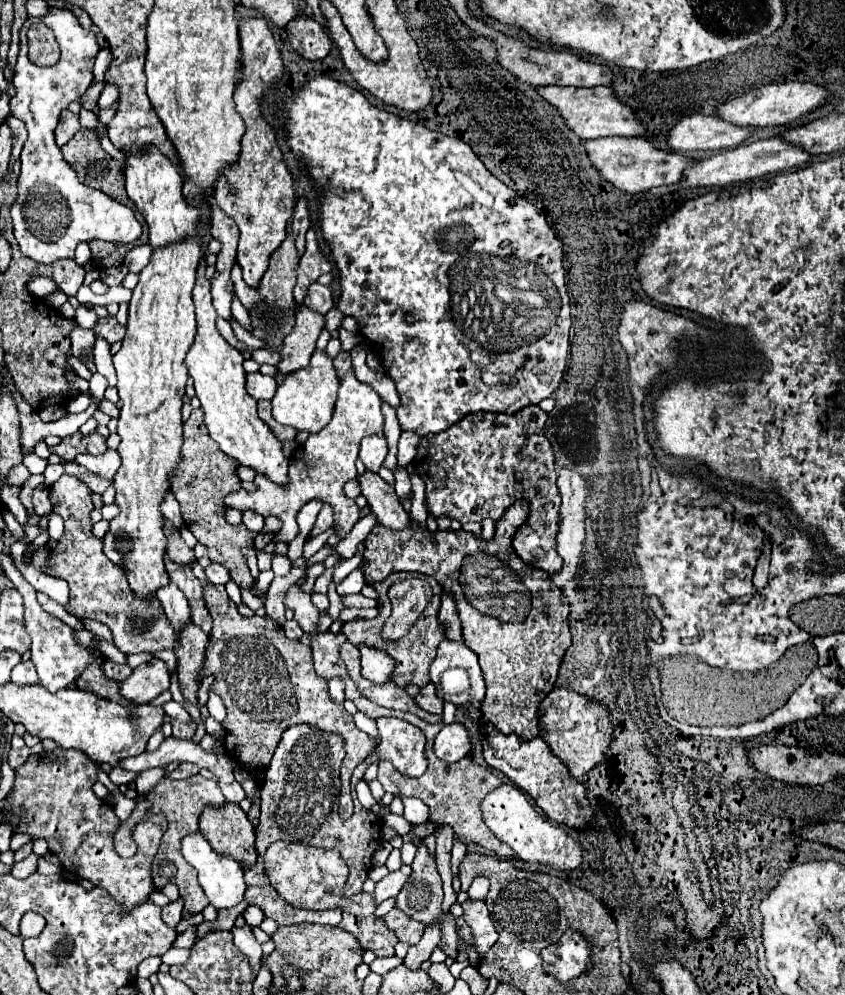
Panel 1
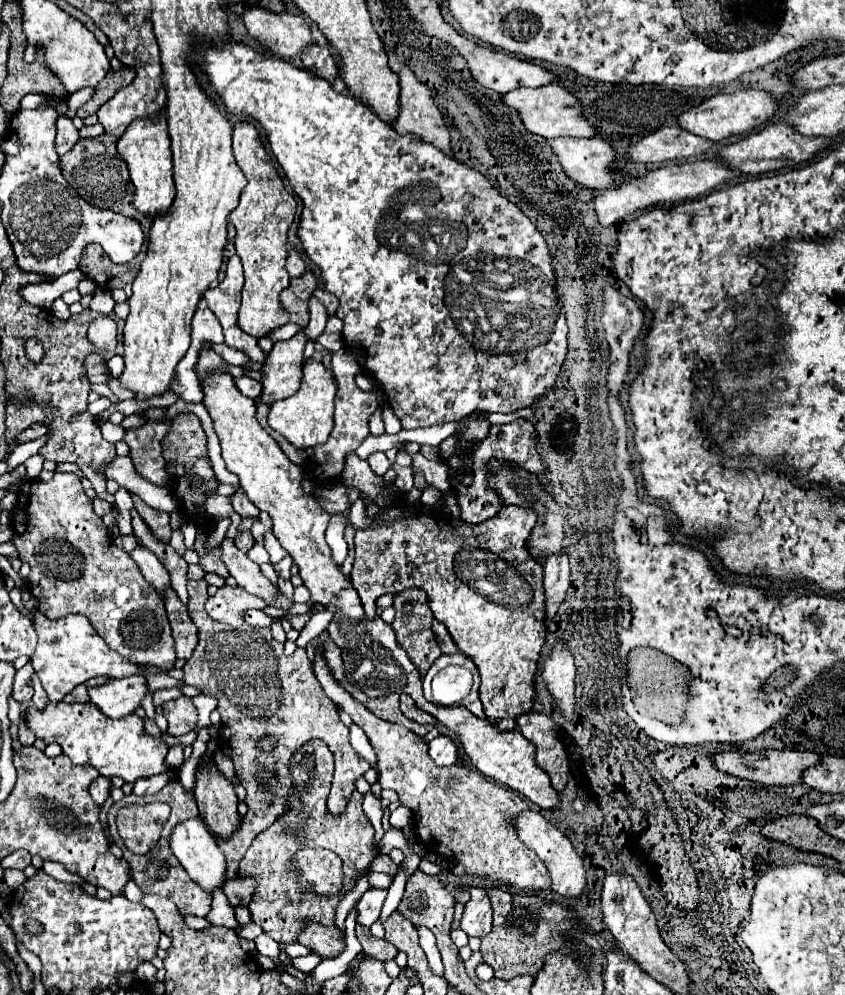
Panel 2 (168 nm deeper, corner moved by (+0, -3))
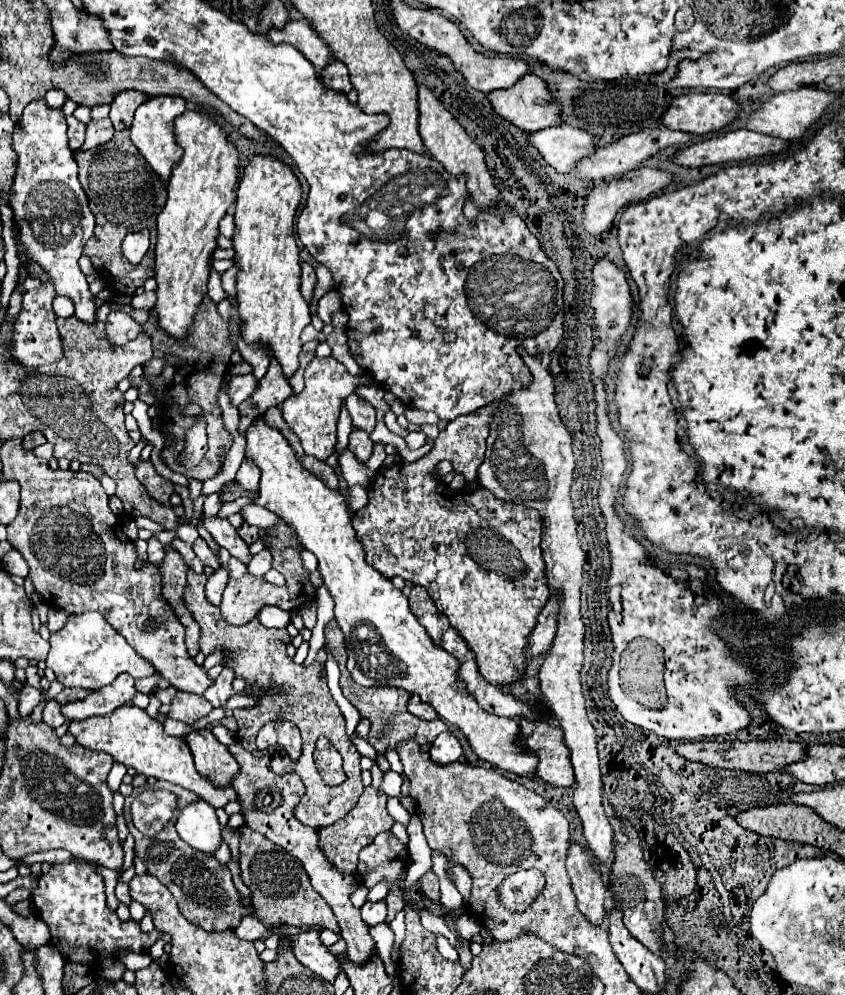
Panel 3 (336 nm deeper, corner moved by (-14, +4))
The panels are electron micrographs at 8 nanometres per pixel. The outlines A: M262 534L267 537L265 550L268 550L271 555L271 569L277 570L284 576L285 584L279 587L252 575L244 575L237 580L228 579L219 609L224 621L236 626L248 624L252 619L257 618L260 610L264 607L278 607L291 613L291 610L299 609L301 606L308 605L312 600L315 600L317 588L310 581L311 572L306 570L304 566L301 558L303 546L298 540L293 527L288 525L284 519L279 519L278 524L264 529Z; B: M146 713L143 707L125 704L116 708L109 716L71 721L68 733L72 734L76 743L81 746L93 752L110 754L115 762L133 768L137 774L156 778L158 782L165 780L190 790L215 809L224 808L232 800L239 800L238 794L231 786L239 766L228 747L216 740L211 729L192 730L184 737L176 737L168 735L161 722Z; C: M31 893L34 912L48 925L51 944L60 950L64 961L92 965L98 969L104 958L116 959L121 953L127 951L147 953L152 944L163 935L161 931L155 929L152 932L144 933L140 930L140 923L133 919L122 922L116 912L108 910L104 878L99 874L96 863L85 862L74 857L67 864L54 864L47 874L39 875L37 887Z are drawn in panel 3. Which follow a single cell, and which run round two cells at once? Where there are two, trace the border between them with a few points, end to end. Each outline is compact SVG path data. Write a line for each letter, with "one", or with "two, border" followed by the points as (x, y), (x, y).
A: one
B: two, border (183, 737), (197, 771), (205, 775), (216, 785), (230, 784)
C: one

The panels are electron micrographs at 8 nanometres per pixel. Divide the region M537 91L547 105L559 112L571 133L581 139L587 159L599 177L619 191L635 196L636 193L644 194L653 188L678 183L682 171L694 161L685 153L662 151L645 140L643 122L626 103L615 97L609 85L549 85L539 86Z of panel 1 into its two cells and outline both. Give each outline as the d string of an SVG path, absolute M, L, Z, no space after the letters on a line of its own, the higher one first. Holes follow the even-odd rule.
M598 85L591 87L577 86L539 86L537 87L539 97L547 102L551 108L556 109L566 126L570 127L573 134L580 139L595 139L600 137L643 137L645 128L643 122L637 115L616 98L609 85Z
M600 137L581 139L581 143L587 159L590 159L591 166L599 177L613 188L633 196L636 193L644 194L653 188L678 183L682 171L694 161L684 155L685 153L659 150L644 137Z

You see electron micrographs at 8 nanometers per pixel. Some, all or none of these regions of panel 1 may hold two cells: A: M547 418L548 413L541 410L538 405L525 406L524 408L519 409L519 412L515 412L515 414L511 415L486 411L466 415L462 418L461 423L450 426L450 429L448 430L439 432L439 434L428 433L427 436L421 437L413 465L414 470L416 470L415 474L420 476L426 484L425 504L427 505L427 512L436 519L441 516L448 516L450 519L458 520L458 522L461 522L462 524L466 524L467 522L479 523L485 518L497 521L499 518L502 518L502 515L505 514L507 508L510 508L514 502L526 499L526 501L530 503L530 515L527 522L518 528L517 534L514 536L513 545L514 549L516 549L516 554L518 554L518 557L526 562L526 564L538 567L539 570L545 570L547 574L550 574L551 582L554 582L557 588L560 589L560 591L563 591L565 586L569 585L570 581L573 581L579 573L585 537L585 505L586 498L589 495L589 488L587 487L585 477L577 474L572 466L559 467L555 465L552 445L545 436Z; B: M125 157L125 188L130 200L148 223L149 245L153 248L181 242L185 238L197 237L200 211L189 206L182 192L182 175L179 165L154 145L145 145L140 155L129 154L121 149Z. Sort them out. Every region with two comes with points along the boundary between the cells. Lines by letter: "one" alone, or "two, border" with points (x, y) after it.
A: two, border (556, 466), (555, 484), (560, 502), (554, 548), (562, 560), (562, 565), (550, 575)
B: one

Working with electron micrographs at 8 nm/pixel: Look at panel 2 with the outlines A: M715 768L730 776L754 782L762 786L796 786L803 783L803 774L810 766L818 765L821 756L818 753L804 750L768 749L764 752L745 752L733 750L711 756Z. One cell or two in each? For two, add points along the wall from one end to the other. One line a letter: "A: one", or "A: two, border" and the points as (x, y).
A: one

